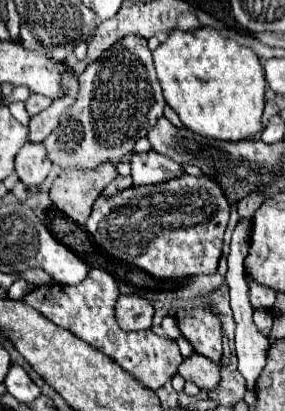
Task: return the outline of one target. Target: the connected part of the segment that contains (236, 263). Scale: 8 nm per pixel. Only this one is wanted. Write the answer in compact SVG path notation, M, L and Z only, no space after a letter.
M238 221L234 233L232 233L232 243L230 243L230 255L228 255L228 275L226 283L230 287L230 299L232 299L232 311L234 311L234 321L236 321L236 357L238 357L238 371L246 379L246 387L254 391L256 379L260 377L260 371L264 369L266 363L266 351L268 351L268 337L258 331L258 327L252 321L252 305L248 301L248 285L244 281L244 259L248 255L248 245L250 245L250 221Z

